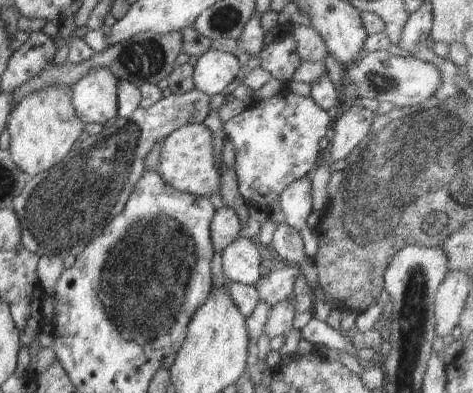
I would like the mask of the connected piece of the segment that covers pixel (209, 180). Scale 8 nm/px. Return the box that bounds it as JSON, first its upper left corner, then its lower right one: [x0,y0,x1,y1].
[155,124,221,198]

